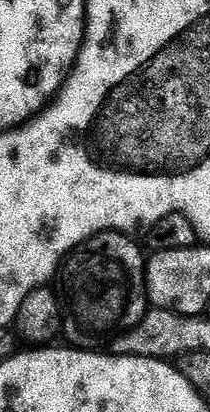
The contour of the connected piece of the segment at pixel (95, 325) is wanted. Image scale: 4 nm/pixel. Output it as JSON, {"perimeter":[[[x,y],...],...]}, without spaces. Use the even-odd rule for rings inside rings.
{"perimeter":[[[100,232],[78,245],[61,265],[60,304],[64,310],[66,307],[66,332],[71,345],[83,350],[109,345],[145,318],[148,256],[143,245],[134,240],[124,232]]]}

